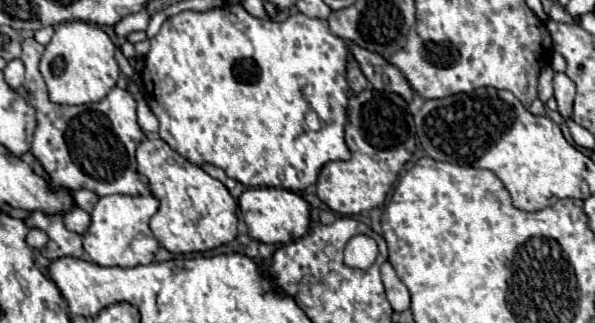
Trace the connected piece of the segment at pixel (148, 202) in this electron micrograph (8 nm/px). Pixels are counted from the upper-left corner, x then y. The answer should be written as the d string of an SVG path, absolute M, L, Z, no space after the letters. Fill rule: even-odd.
M111 194L99 198L91 212L91 226L83 236L83 248L95 264L101 266L125 266L133 268L139 264L151 264L159 248L153 232L149 232L149 218L157 212L159 200L153 194L145 196L123 196Z

